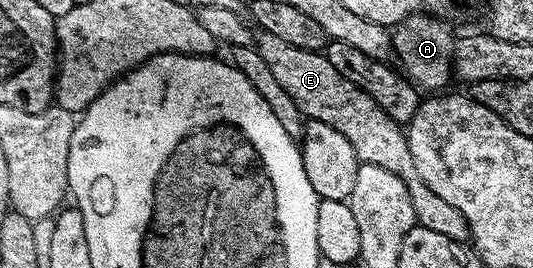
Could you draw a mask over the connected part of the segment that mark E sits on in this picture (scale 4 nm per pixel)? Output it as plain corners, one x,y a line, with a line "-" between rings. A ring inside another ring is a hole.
261,33
260,39
254,42
254,49
260,53
262,60
270,64
270,72
282,89
290,95
290,100
298,104
300,113
305,119
322,120
322,124
330,124
337,132
342,132
346,140
354,148
356,158
361,164
378,164
378,168
386,168
394,172
406,184
410,192
410,204
414,204
416,221
421,226
430,228
430,232
439,232
442,236
450,236
450,240
467,243
470,235
466,216
458,212
448,201
442,200
438,192
434,192
418,176
418,168
414,168
414,156
410,156
410,144
407,133
401,123
390,120
358,84
350,84
334,64
330,64
327,53
306,48
294,48
294,44
286,44
286,40
278,40
278,36

